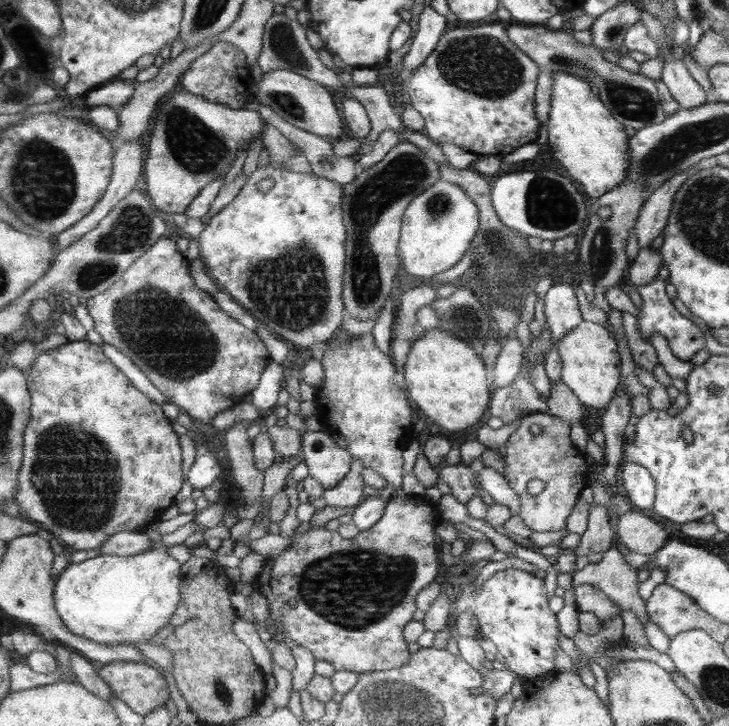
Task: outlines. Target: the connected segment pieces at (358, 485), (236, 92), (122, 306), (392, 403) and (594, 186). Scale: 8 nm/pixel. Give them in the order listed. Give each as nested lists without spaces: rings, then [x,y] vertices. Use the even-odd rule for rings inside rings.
[[[352,469],[336,486],[324,489],[322,498],[328,506],[334,508],[356,506],[366,498],[362,492],[364,485],[362,475]]]
[[[216,41],[190,64],[183,75],[184,90],[210,102],[228,105],[232,109],[244,109],[254,98],[252,93],[254,82],[251,79],[250,66],[244,52],[224,41]]]
[[[162,236],[126,268],[108,290],[90,297],[86,306],[94,320],[94,330],[106,344],[128,356],[167,396],[168,403],[182,408],[196,424],[207,424],[216,414],[244,402],[256,388],[271,358],[255,330],[228,316],[213,297],[196,286],[189,263],[178,251],[176,241]]]
[[[369,334],[353,337],[353,340],[348,342],[348,345],[336,345],[336,347],[329,348],[326,348],[323,345],[323,347],[326,351],[324,354],[324,359],[321,361],[322,366],[324,366],[324,383],[318,387],[315,401],[317,403],[319,419],[325,426],[324,430],[328,430],[330,434],[332,432],[338,432],[340,436],[344,436],[346,442],[348,442],[349,453],[352,456],[356,456],[356,458],[362,462],[364,468],[372,468],[372,470],[378,472],[378,474],[385,478],[387,482],[390,482],[396,490],[402,488],[402,478],[404,473],[402,452],[404,452],[406,444],[408,444],[412,438],[416,437],[419,427],[416,426],[414,420],[412,419],[412,408],[410,408],[410,398],[408,397],[407,391],[398,387],[394,381],[394,374],[397,372],[394,363],[388,355],[382,353],[377,348],[373,336]]]
[[[552,73],[548,143],[554,158],[584,186],[592,199],[600,198],[626,179],[629,167],[628,135],[586,81],[568,73]]]

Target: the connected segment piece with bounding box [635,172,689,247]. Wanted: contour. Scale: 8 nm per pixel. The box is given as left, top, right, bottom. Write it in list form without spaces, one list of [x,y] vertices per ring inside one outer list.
[[[679,172],[676,176],[652,190],[645,200],[640,215],[636,219],[635,231],[640,247],[650,247],[651,242],[665,229],[675,192],[686,182],[688,173]]]

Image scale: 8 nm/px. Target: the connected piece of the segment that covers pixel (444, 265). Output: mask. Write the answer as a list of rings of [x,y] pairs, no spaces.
[[[442,179],[435,182],[412,199],[402,217],[398,248],[406,272],[428,280],[458,264],[464,252],[469,250],[479,223],[478,207],[463,188]]]

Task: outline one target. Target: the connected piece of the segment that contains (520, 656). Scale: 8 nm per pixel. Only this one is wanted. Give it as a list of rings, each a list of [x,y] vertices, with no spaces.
[[[510,568],[508,570],[504,570],[503,572],[496,572],[496,574],[494,574],[494,576],[492,576],[492,578],[490,578],[489,580],[486,580],[486,582],[484,582],[480,588],[480,590],[476,591],[475,587],[473,586],[473,582],[471,579],[470,584],[463,590],[461,589],[457,589],[456,594],[452,597],[452,602],[454,604],[455,610],[452,614],[450,614],[450,616],[455,619],[455,625],[456,625],[456,620],[459,617],[460,614],[464,614],[465,612],[471,612],[471,614],[474,614],[474,616],[476,616],[476,618],[478,619],[478,624],[480,626],[479,628],[479,632],[482,633],[482,635],[484,635],[486,638],[488,638],[488,640],[492,640],[492,642],[494,642],[494,644],[496,645],[497,648],[497,652],[500,652],[500,654],[502,654],[502,656],[504,656],[504,666],[509,668],[510,670],[513,670],[516,675],[521,676],[522,679],[524,679],[525,681],[529,681],[529,680],[534,680],[535,678],[544,678],[547,674],[551,674],[554,669],[554,657],[556,656],[556,650],[559,649],[559,626],[558,626],[558,622],[557,622],[557,618],[556,618],[556,614],[554,614],[554,612],[552,612],[552,610],[550,610],[549,608],[549,598],[547,597],[547,593],[546,593],[546,588],[545,588],[545,583],[544,583],[544,579],[540,579],[540,578],[536,578],[535,575],[532,575],[528,572],[524,572],[524,570],[518,570],[518,568]]]

